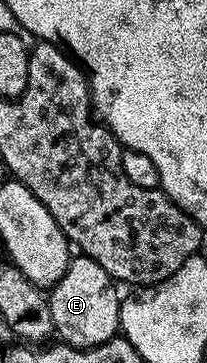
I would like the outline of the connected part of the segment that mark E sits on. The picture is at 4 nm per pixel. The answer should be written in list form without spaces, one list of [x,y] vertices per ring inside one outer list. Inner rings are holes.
[[[83,253],[77,254],[77,256],[77,259],[75,256],[69,262],[66,273],[62,273],[60,280],[50,289],[48,295],[50,317],[54,317],[55,334],[63,342],[69,343],[72,347],[97,347],[106,341],[117,338],[120,331],[120,300],[122,295],[121,292],[116,292],[117,280],[111,279],[106,273],[106,269],[102,269],[102,265],[98,265],[98,261],[89,259]]]

